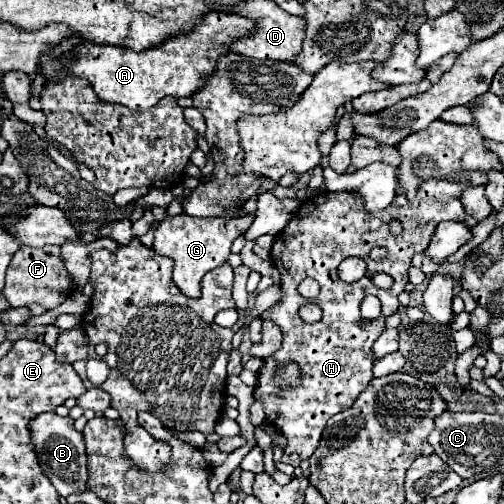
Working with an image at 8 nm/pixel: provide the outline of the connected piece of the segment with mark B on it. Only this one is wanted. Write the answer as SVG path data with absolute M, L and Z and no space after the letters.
M55 412L39 414L29 422L29 432L33 438L33 448L39 458L41 470L45 470L51 484L57 488L61 496L69 496L73 492L83 492L87 482L87 458L85 458L85 444L83 434L73 428L73 420L61 418Z

